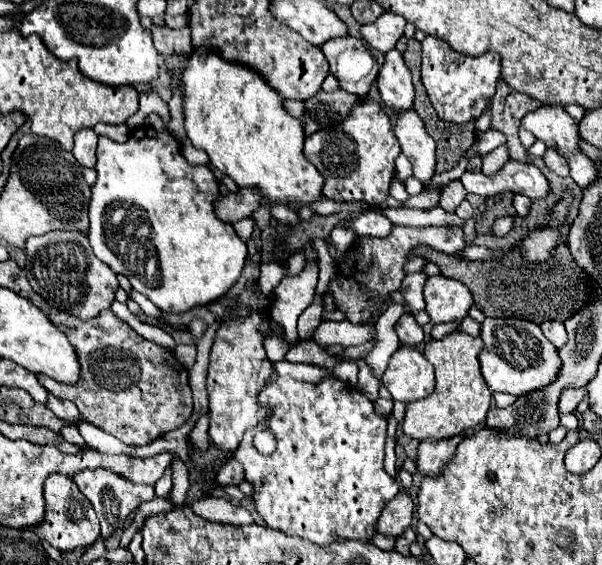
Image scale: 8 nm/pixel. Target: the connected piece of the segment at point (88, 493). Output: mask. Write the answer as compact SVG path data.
M93 469L93 471L79 471L73 475L75 485L79 491L91 501L99 521L101 521L101 535L109 537L113 533L121 533L125 529L125 519L129 513L133 513L139 503L151 501L156 494L154 486L151 485L133 485L127 479L119 479L113 471L103 471L103 469Z

